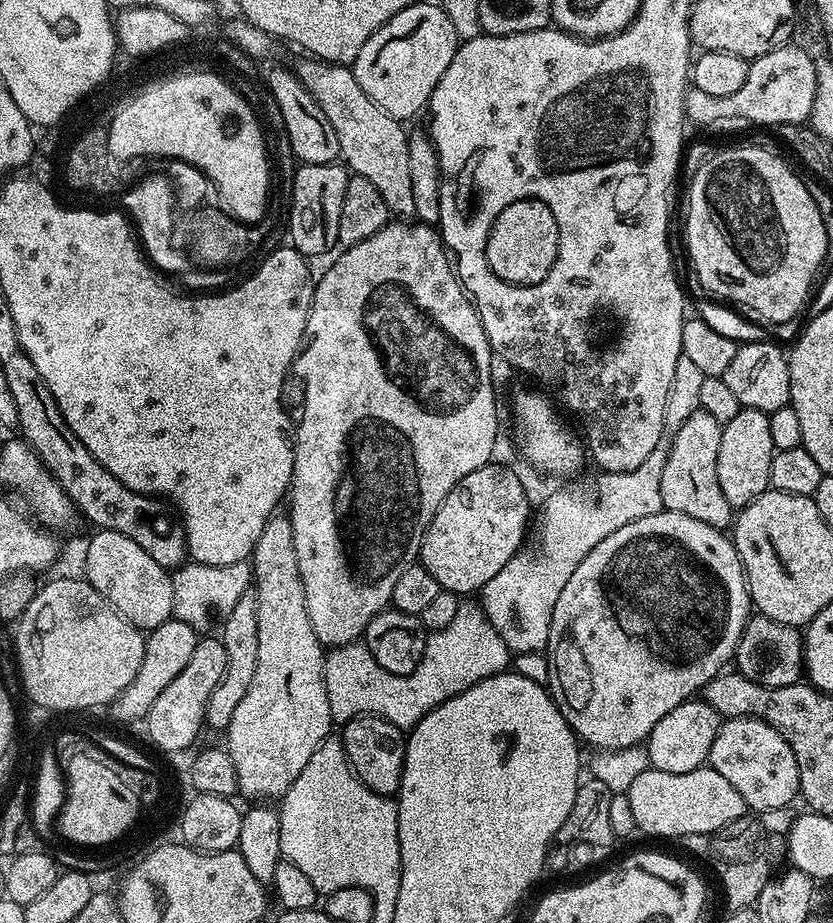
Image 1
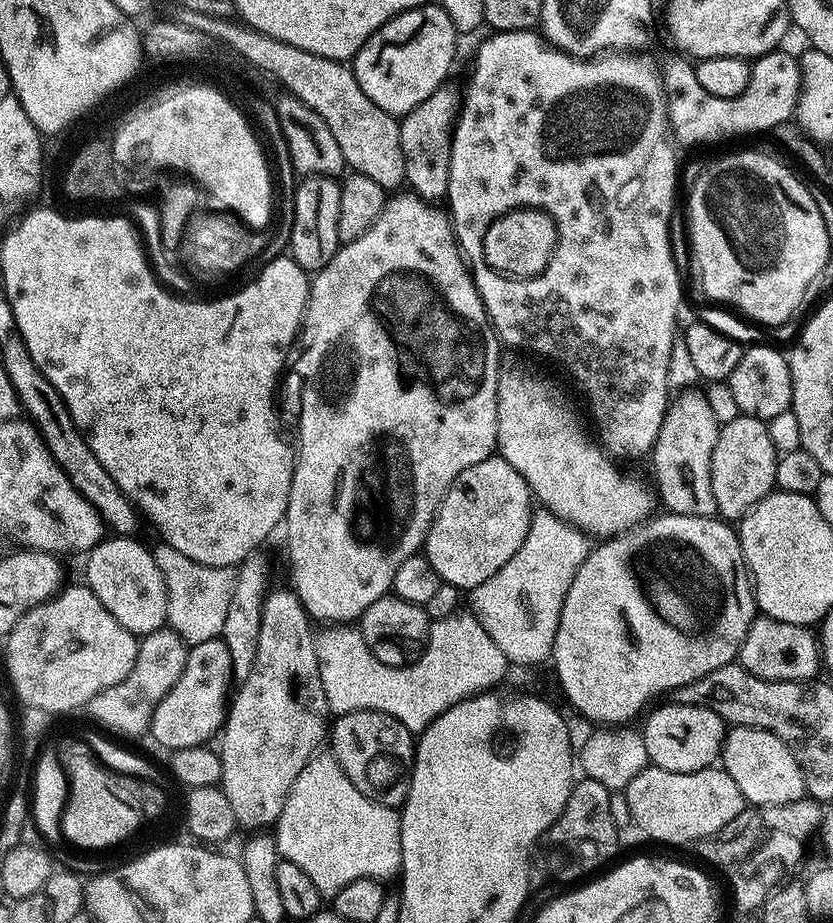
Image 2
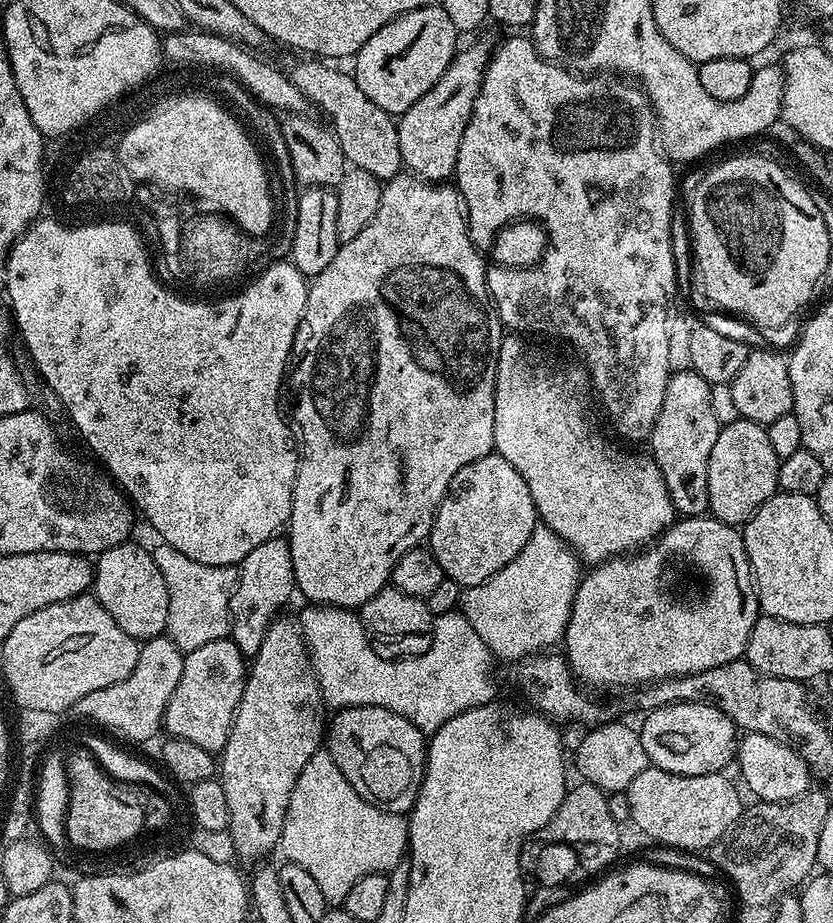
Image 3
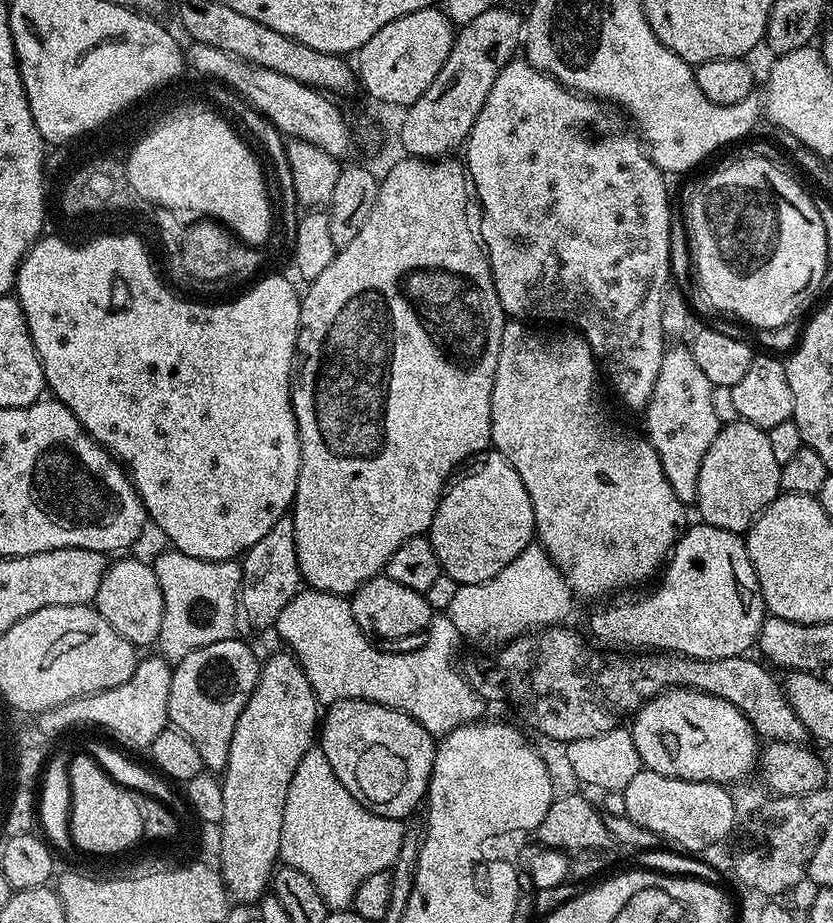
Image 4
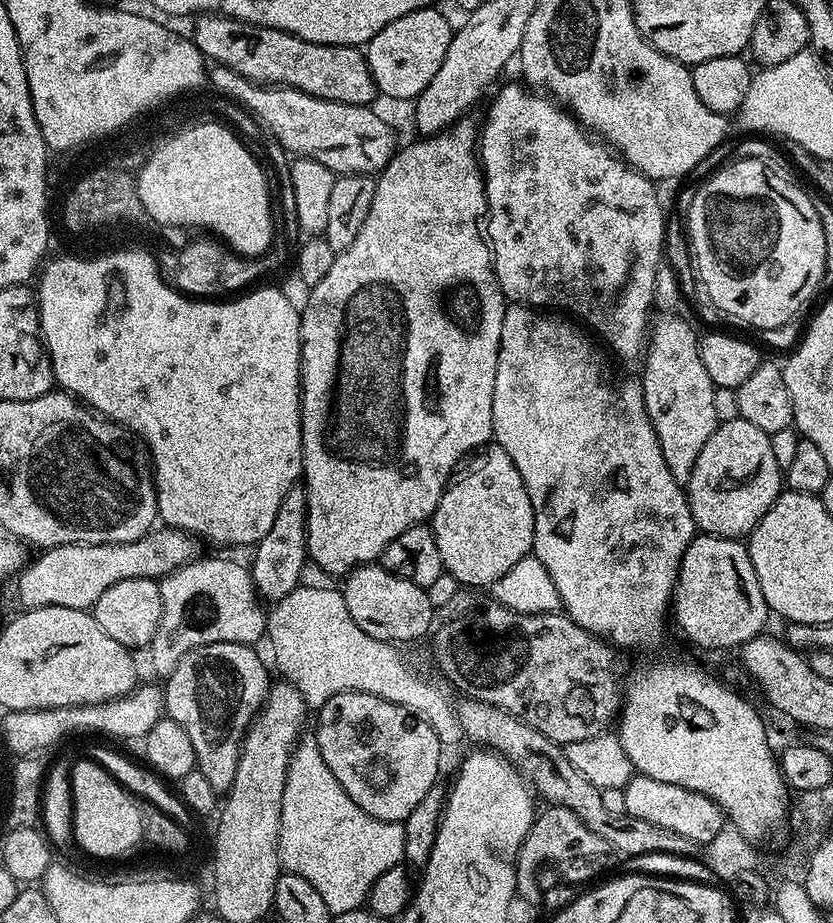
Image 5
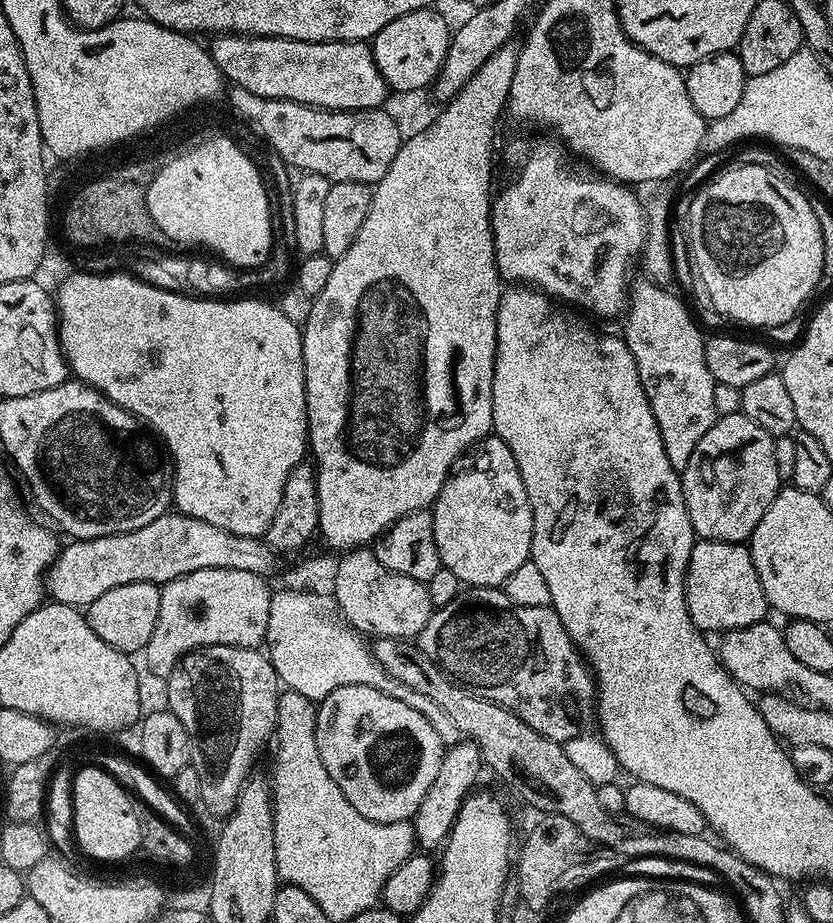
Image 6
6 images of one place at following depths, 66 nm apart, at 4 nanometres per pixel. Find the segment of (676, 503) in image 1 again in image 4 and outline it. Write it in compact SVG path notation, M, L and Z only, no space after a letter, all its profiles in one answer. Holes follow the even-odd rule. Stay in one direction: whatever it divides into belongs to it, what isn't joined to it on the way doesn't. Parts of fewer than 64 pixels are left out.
M669 347L662 358L648 407L642 412L643 431L658 454L658 462L662 462L666 482L670 482L670 490L674 490L686 506L695 505L702 458L706 458L710 442L714 442L722 427L718 414L714 414L713 387L698 362L694 362L691 347Z

